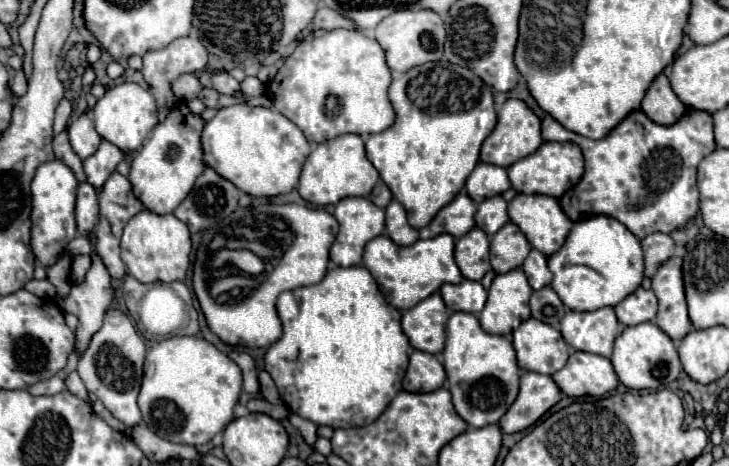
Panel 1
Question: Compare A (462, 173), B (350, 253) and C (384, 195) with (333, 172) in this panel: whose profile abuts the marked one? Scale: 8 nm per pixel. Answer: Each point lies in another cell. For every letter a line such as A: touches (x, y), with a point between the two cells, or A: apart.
A: touches (370, 161)
B: touches (351, 196)
C: touches (373, 188)

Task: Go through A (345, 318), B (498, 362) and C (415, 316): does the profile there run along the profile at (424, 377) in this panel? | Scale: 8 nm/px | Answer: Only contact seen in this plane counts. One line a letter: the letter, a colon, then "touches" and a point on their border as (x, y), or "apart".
A: touches (406, 370)
B: touches (444, 369)
C: touches (426, 351)

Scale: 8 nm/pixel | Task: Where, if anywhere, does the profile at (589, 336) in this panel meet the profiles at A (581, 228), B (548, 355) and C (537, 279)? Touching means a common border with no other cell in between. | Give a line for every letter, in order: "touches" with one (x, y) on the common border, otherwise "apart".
A: touches (590, 311)
B: touches (564, 339)
C: apart

